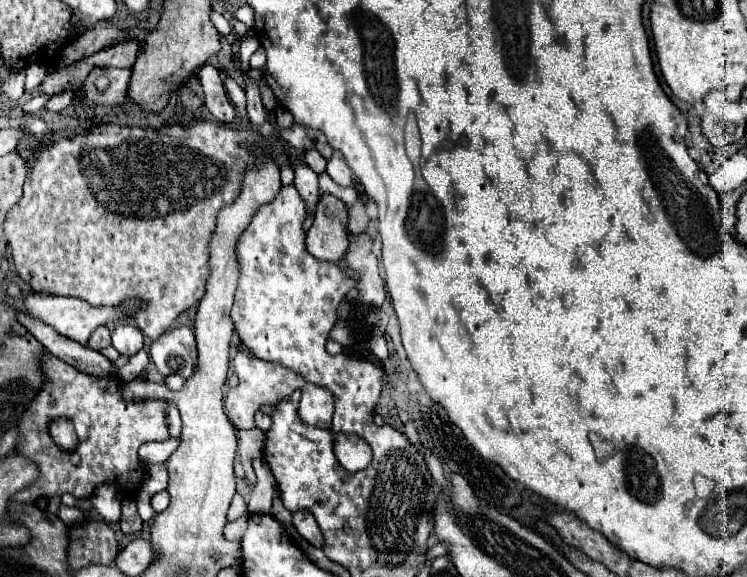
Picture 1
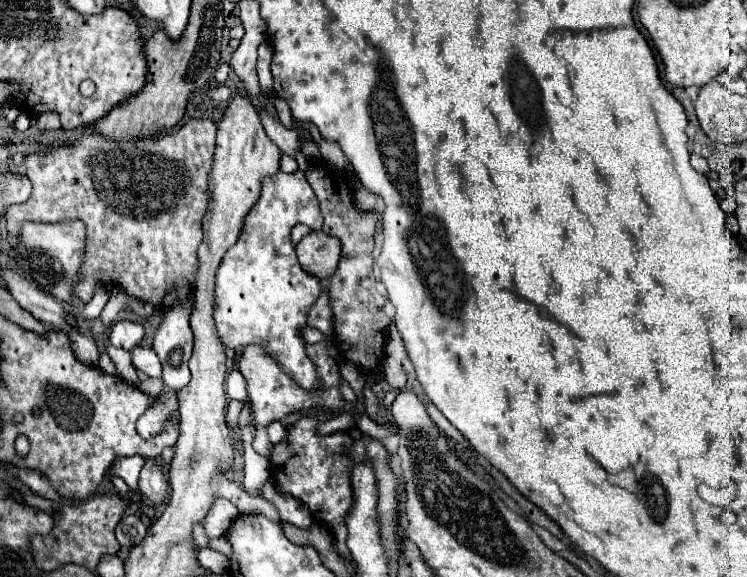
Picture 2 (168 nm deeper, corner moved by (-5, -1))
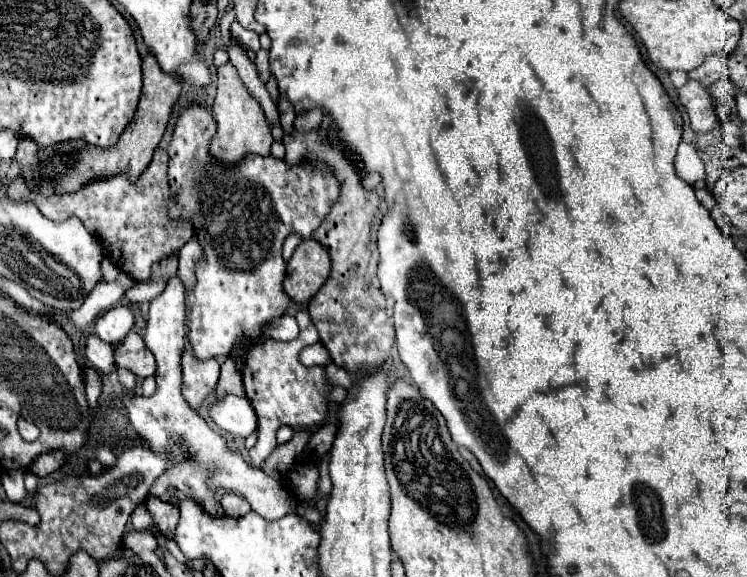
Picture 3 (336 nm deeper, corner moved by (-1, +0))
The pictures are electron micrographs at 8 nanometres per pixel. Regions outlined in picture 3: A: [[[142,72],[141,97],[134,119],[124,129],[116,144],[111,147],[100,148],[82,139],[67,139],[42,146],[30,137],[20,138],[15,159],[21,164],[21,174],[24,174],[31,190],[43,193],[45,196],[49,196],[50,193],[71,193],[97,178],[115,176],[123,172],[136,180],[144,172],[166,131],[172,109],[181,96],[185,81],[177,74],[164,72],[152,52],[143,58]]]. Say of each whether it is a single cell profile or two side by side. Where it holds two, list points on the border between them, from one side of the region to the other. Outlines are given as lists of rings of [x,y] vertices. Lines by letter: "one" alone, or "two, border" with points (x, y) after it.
A: one

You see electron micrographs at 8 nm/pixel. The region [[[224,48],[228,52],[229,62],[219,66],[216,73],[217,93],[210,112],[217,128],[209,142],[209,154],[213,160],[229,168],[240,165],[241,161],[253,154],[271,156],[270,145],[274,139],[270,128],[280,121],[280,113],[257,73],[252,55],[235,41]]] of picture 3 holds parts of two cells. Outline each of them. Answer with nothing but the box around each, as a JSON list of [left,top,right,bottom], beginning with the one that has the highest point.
[[224,41,280,126],[209,62,274,168]]

